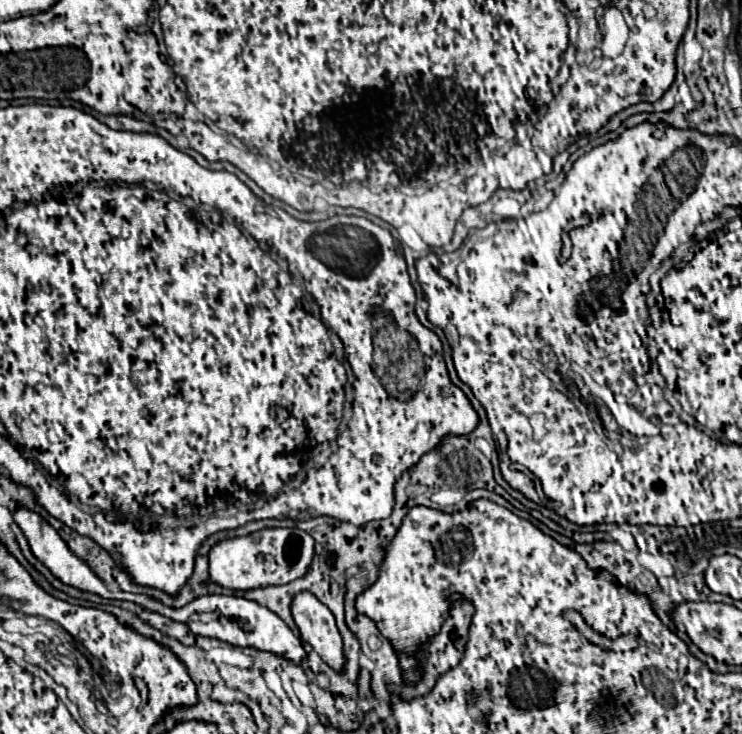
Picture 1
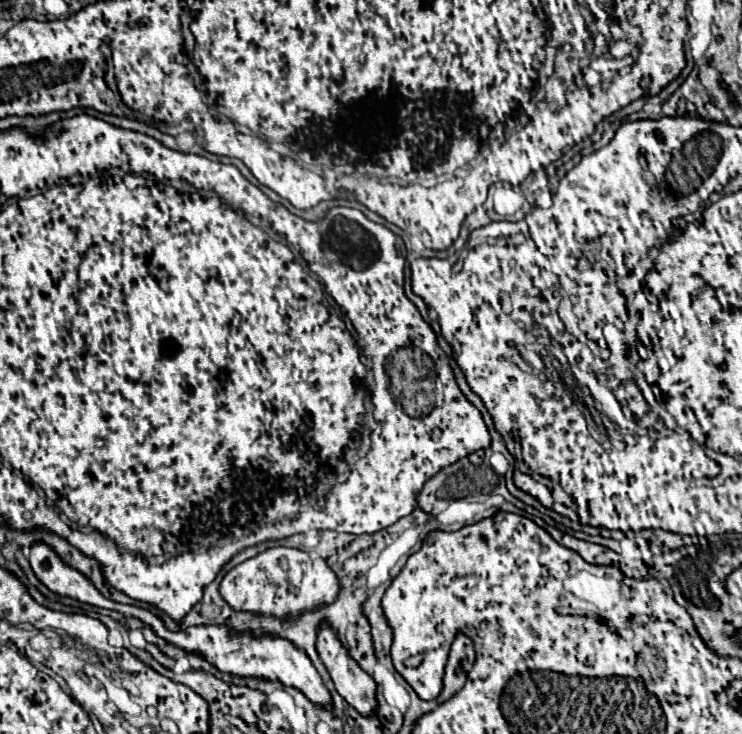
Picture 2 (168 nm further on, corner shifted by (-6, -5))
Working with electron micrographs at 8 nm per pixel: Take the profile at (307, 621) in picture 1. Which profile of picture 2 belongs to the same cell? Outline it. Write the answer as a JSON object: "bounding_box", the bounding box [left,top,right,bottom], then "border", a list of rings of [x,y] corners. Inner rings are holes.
{"bounding_box":[316,622,378,716],"border":[[[326,622],[320,624],[316,646],[338,694],[362,716],[372,716],[378,706],[374,678],[348,656],[346,648],[336,638],[336,632]]]}

